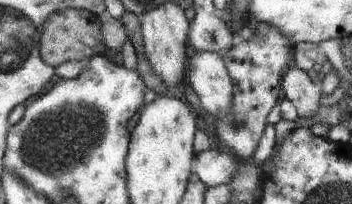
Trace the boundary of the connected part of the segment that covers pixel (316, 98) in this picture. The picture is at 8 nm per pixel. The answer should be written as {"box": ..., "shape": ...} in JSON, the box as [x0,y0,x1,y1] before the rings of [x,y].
{"box":[283,67,321,125],"shape":[[[294,67],[285,74],[283,89],[286,98],[297,108],[295,122],[299,125],[312,125],[313,116],[318,114],[320,108],[321,90],[308,77],[307,72]]]}

